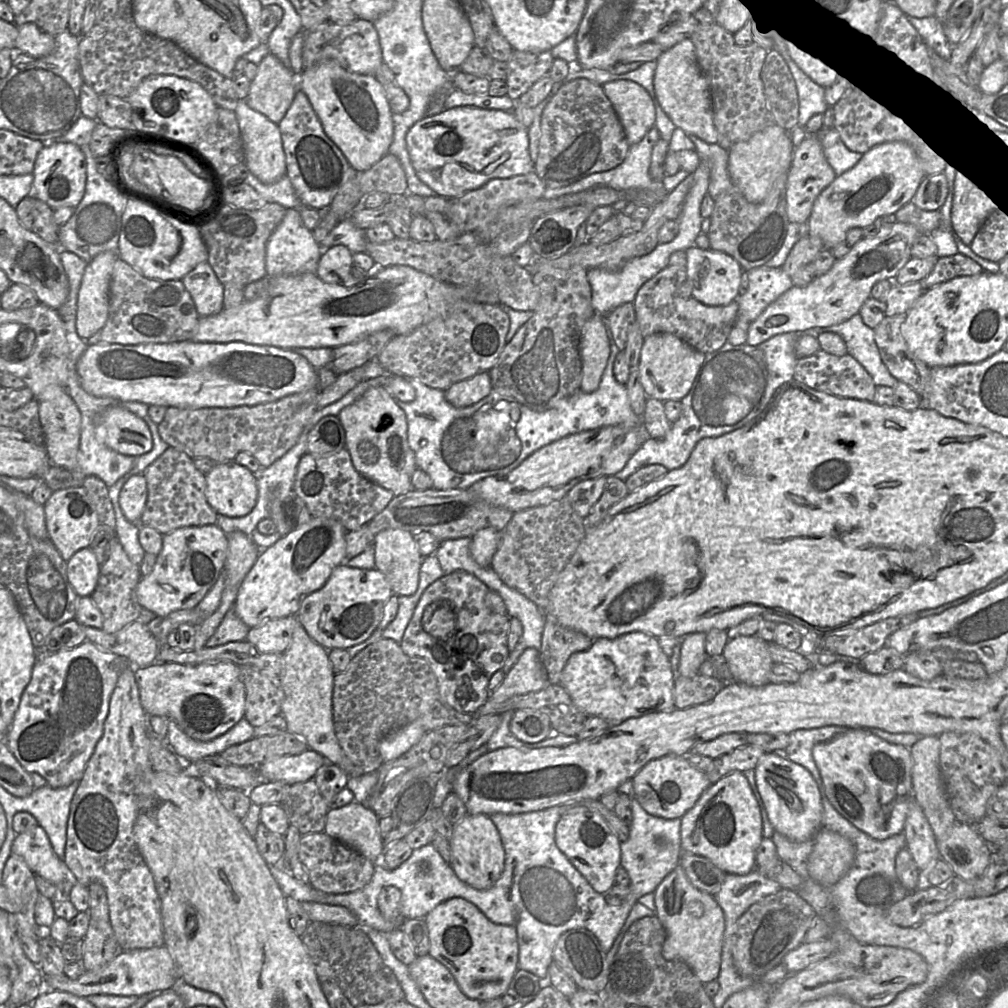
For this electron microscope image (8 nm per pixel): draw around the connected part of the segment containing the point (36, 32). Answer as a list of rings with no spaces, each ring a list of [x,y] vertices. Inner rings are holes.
[[[31,22],[17,27],[16,50],[20,50],[33,58],[42,58],[54,51],[56,47],[55,36],[42,31]]]

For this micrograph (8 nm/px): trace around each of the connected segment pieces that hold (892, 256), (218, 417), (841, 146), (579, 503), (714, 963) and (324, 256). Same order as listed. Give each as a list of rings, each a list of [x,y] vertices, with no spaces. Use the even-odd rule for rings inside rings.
[[[896,221],[888,230],[882,231],[874,237],[863,236],[844,257],[836,259],[828,272],[818,276],[806,286],[794,285],[768,305],[763,313],[750,323],[746,344],[758,345],[777,334],[805,331],[813,327],[827,327],[849,319],[859,312],[863,302],[870,296],[872,286],[877,281],[886,278],[894,281],[898,271],[912,257],[911,247],[920,233],[914,225]]]
[[[319,389],[285,396],[255,406],[235,408],[169,407],[158,425],[161,439],[171,448],[184,452],[192,460],[209,458],[217,463],[233,461],[241,452],[253,455],[262,468],[269,467],[287,453],[298,441],[305,425],[318,410]]]
[[[822,127],[818,132],[808,134],[820,140],[824,155],[837,176],[852,168],[863,156],[861,152],[850,150],[834,127]]]
[[[601,476],[579,482],[566,495],[574,511],[582,518],[586,518],[592,507],[600,499],[607,477]]]
[[[678,864],[658,885],[654,899],[656,916],[666,931],[663,957],[685,962],[703,985],[716,980],[721,964],[725,916],[714,896],[694,887]]]
[[[344,245],[322,250],[318,261],[317,276],[327,284],[341,285],[353,265],[352,253]]]

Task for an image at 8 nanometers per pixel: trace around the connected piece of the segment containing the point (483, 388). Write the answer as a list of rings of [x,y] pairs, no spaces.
[[[489,372],[478,373],[444,390],[445,399],[454,407],[467,407],[485,398],[493,389]]]

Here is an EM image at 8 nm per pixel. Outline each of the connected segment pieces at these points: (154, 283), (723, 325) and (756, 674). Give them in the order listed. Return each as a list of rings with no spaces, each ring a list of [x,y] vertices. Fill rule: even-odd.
[[[118,258],[114,264],[110,283],[110,306],[107,322],[86,342],[88,346],[93,346],[100,344],[167,344],[190,341],[196,333],[199,318],[193,299],[181,280],[149,279],[124,260]]]
[[[667,266],[645,282],[633,302],[635,320],[644,338],[655,333],[671,333],[704,354],[714,352],[728,340],[737,320],[738,301],[735,299],[724,306],[708,306],[693,297],[678,297],[676,291],[686,279],[686,267]]]
[[[757,635],[729,639],[723,656],[733,681],[754,687],[770,683],[774,662],[768,643]]]

